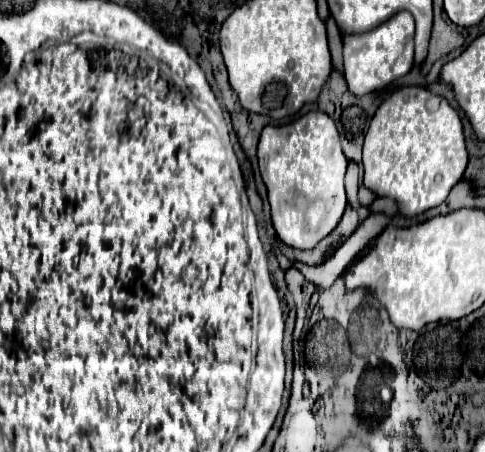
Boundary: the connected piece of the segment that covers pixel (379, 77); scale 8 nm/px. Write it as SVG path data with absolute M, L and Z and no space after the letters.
M398 12L366 34L344 36L344 78L354 96L364 96L386 88L396 78L410 72L414 62L414 16Z

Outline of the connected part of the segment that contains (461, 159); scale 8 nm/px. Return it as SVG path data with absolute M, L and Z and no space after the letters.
M406 86L396 90L388 100L380 104L374 118L370 120L364 138L364 186L376 196L396 200L402 216L416 216L428 208L442 204L450 190L462 180L466 164L468 152L458 112L444 98L424 88Z

